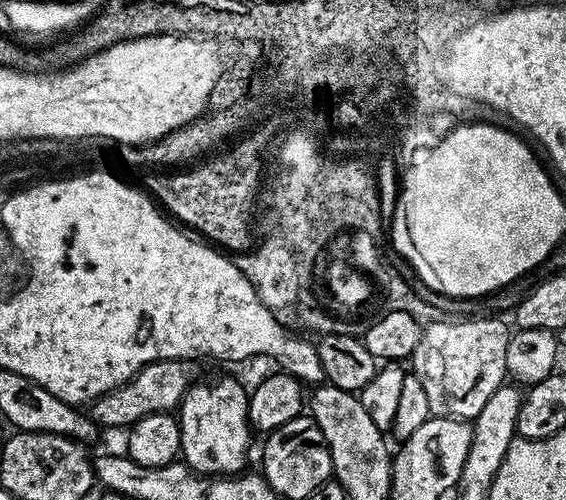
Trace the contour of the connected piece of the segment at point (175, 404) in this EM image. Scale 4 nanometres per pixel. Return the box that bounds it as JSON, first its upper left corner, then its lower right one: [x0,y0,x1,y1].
[91,358,198,427]

